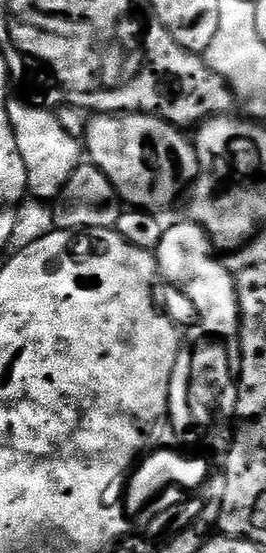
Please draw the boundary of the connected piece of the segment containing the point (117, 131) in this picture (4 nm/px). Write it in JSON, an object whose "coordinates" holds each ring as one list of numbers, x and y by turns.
{"coordinates":[[103,112,85,121,84,152,118,191,127,205,138,210,159,210,174,204,198,176,198,155,185,131,161,116,145,112]]}

